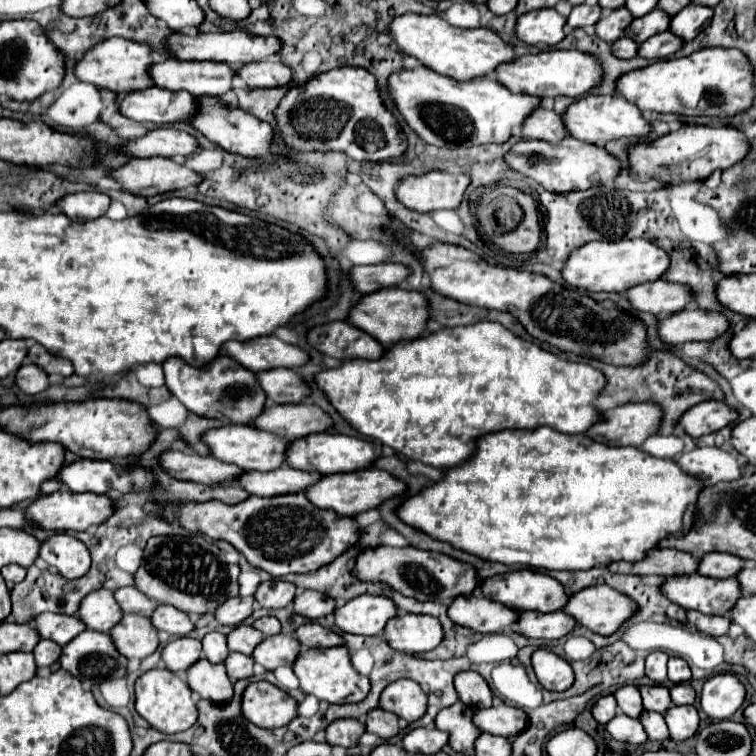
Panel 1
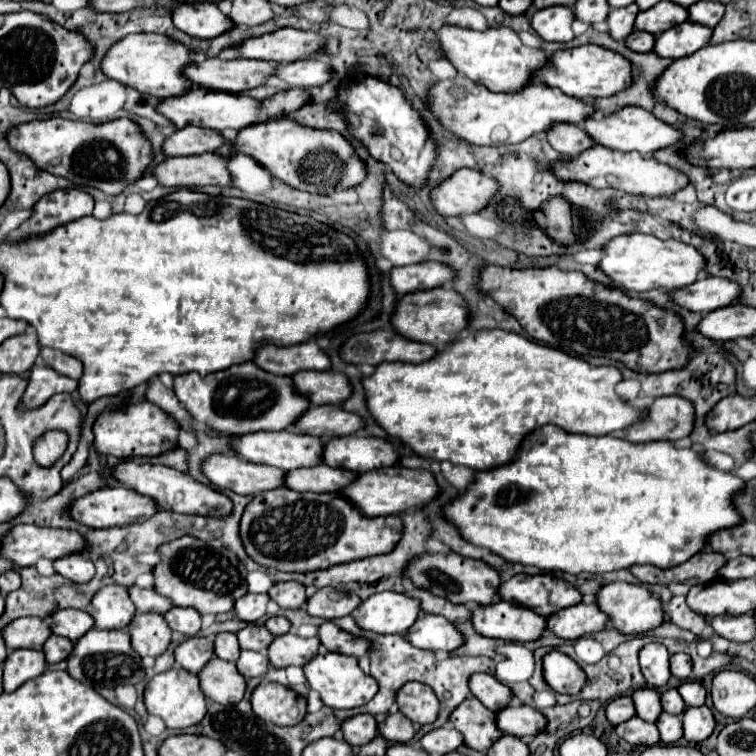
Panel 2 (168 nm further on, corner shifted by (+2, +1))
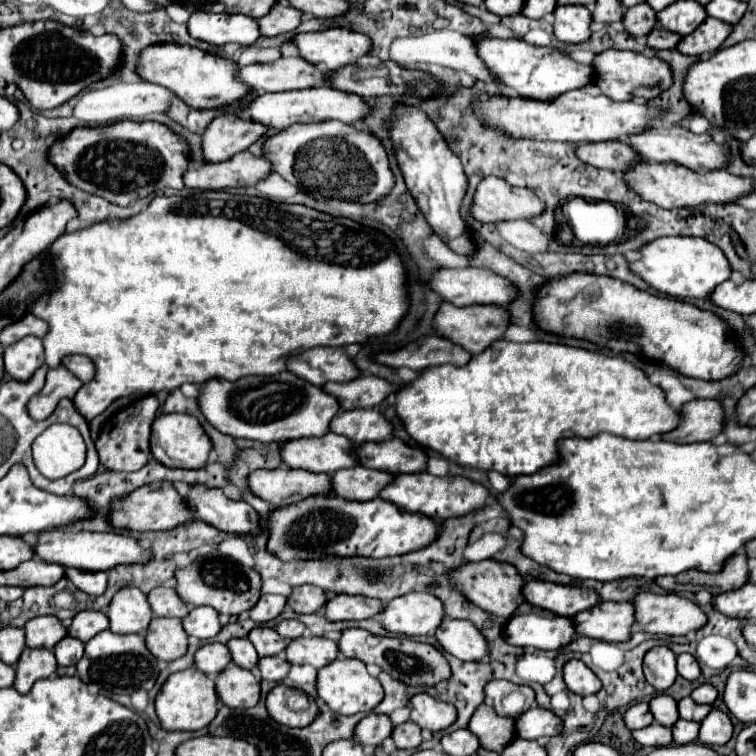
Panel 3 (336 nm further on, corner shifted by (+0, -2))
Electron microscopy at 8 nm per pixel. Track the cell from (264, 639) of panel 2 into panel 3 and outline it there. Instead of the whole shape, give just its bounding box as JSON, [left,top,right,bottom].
[248,627,288,657]

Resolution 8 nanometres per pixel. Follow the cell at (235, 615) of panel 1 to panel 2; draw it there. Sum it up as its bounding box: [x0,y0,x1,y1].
[234,594,268,622]

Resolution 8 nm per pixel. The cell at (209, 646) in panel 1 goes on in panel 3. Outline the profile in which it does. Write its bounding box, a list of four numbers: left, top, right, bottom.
[228,639,258,669]

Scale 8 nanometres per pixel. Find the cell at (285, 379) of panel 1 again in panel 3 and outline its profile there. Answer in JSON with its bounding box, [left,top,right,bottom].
[322,375,396,409]

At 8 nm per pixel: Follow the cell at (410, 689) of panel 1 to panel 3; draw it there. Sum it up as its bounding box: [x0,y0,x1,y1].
[410,693,456,733]

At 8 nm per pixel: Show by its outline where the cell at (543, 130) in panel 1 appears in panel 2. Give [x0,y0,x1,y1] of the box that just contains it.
[546,124,592,156]

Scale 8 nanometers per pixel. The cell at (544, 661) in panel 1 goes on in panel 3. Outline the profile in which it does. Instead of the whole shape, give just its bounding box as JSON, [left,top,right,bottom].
[564,659,602,695]

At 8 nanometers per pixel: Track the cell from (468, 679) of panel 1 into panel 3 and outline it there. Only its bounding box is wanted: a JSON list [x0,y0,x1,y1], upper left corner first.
[486,679,534,719]

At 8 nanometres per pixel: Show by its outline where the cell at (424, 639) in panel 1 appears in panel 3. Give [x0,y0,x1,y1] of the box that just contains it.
[436,619,488,661]

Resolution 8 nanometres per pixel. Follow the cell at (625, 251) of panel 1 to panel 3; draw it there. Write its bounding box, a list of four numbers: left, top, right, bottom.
[630,237,732,299]

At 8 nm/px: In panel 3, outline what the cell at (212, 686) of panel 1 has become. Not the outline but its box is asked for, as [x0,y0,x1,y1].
[216,663,260,707]

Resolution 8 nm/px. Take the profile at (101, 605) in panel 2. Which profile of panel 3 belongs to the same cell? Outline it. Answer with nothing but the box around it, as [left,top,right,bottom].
[108,587,154,633]

